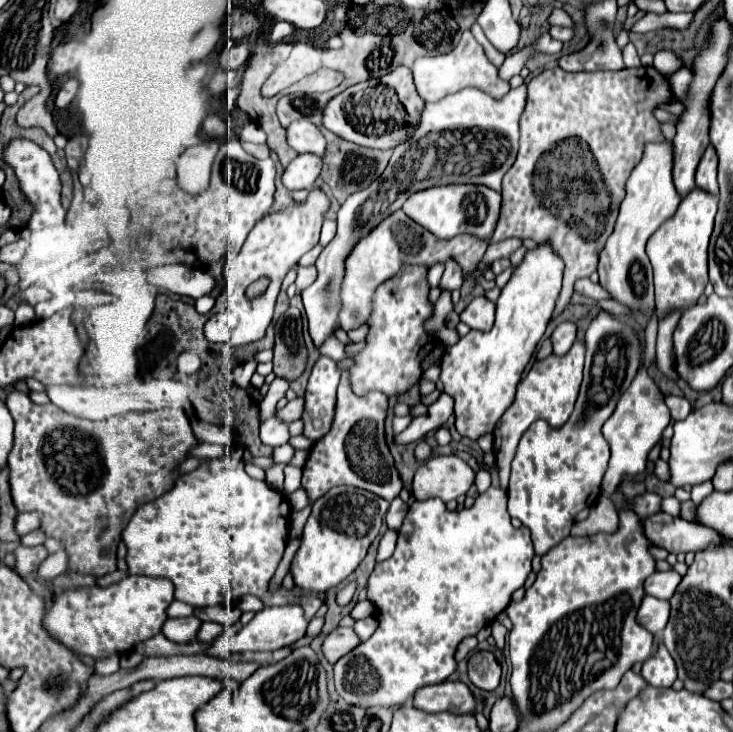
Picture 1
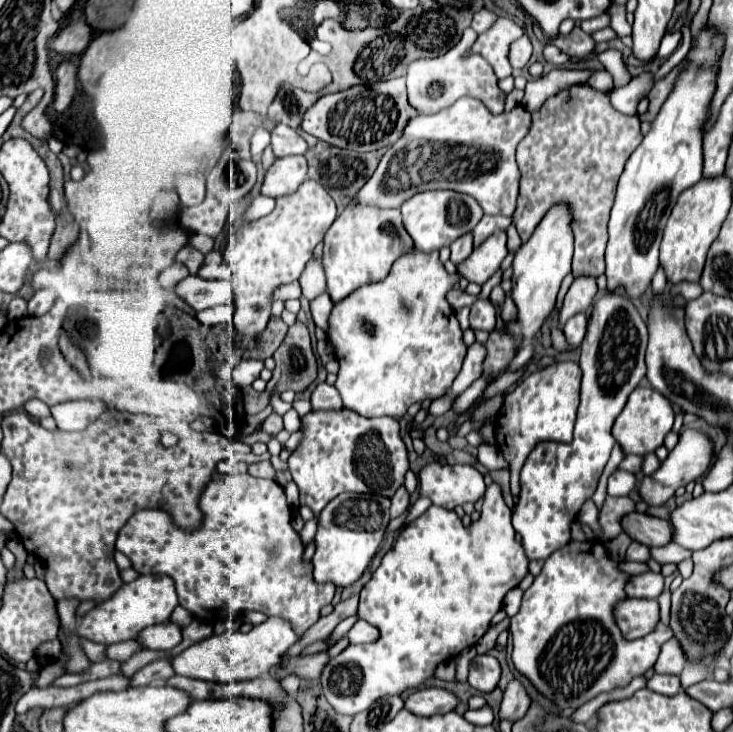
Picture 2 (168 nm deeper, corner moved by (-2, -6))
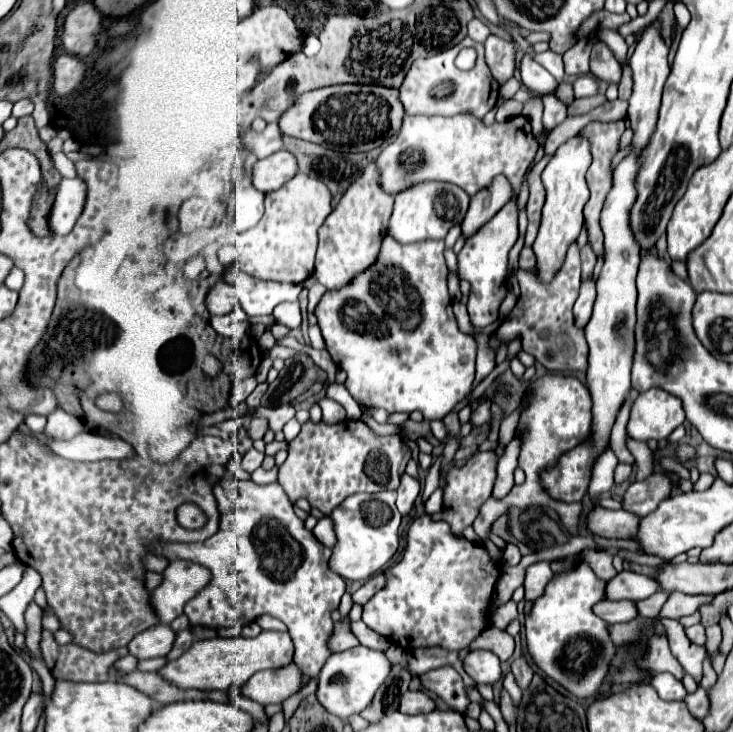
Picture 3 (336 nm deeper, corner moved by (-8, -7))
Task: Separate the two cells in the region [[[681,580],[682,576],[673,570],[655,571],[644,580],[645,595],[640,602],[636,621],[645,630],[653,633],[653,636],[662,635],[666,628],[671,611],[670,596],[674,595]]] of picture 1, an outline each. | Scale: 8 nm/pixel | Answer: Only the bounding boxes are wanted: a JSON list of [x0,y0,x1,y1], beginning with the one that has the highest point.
[[644,571,682,600],[636,594,670,636]]

